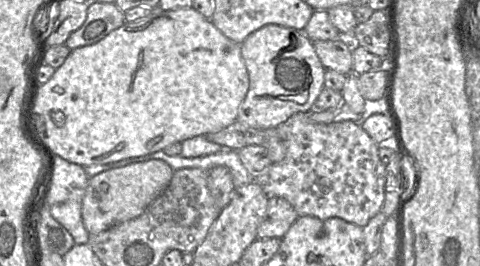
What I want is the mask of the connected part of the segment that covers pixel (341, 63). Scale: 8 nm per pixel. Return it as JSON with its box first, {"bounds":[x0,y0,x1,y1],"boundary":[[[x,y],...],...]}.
{"bounds":[312,40,352,75],"boundary":[[[341,40],[312,41],[316,54],[325,69],[349,75],[352,73],[352,53]]]}

